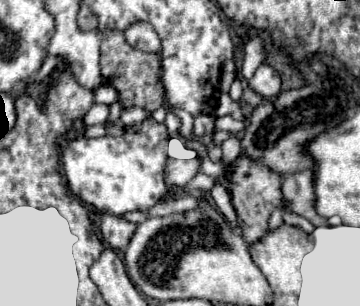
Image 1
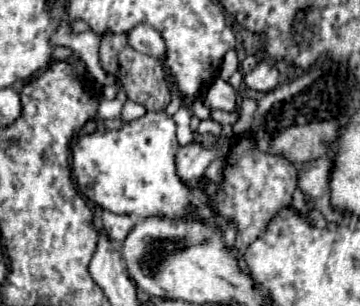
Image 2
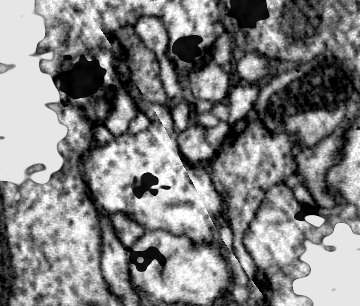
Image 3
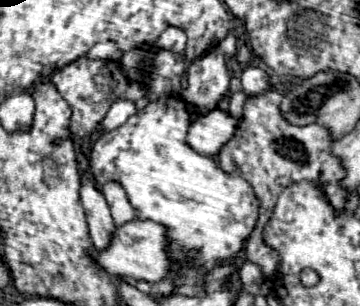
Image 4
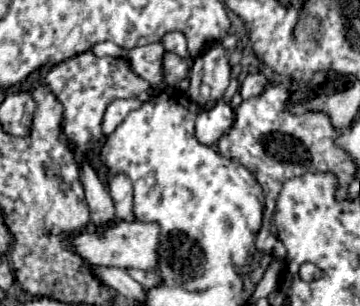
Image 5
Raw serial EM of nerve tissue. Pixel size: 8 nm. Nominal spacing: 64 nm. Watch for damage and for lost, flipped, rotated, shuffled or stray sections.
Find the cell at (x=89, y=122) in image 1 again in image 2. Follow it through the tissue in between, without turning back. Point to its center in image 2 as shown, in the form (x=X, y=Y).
(x=110, y=109)

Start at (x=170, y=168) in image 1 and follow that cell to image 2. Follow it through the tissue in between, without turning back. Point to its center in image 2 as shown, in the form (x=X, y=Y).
(x=193, y=161)

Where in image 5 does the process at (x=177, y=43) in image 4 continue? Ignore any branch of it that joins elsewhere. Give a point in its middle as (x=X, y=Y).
(x=175, y=42)

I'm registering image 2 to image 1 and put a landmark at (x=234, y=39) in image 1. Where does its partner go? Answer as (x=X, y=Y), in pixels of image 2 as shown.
(x=237, y=36)

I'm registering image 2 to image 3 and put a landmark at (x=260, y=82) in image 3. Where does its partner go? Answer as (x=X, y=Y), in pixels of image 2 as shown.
(x=266, y=90)

